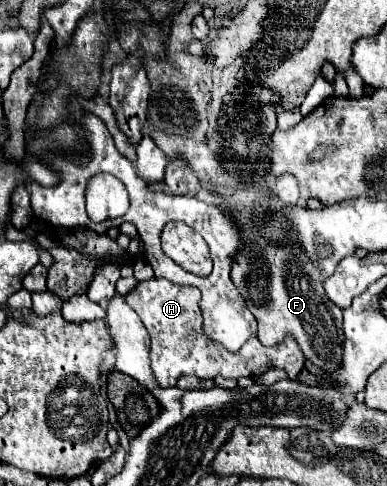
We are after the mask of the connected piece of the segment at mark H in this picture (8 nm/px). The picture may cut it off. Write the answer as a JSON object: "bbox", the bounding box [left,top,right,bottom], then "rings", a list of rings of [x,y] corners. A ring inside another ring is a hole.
{"bbox":[126,278,306,388],"rings":[[[150,278],[138,282],[136,288],[126,296],[126,302],[136,310],[150,334],[150,368],[160,388],[176,386],[180,376],[256,378],[270,368],[284,368],[288,376],[294,380],[298,372],[304,368],[306,358],[292,336],[286,336],[286,340],[282,340],[276,346],[262,346],[256,336],[250,336],[248,342],[236,354],[226,350],[220,342],[212,342],[202,328],[200,290],[196,286],[178,286],[164,278]]]}

